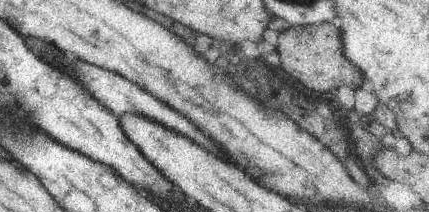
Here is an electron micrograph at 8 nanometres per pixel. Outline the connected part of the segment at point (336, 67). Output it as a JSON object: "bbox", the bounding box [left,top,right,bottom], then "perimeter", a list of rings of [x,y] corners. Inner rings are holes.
{"bbox":[277,21,366,92],"perimeter":[[[332,21],[319,25],[293,25],[281,33],[277,53],[281,58],[282,69],[315,92],[332,92],[341,86],[358,90],[366,81],[363,72],[343,53],[342,33]]]}

